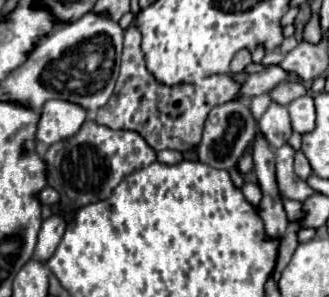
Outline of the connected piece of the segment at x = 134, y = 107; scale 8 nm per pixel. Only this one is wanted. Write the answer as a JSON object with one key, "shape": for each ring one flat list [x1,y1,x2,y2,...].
{"shape":[[131,24,125,30,125,50,121,56,121,70,117,78,115,92,111,100,97,110,95,122,103,124,111,130,133,130,139,132,153,150,193,150,201,140,203,122,213,106,225,104,229,100,239,98,239,82,233,80,231,74,223,76,207,76,197,84,197,92,193,84,159,84,151,72,147,72,143,50,141,50,141,32,137,24]]}

